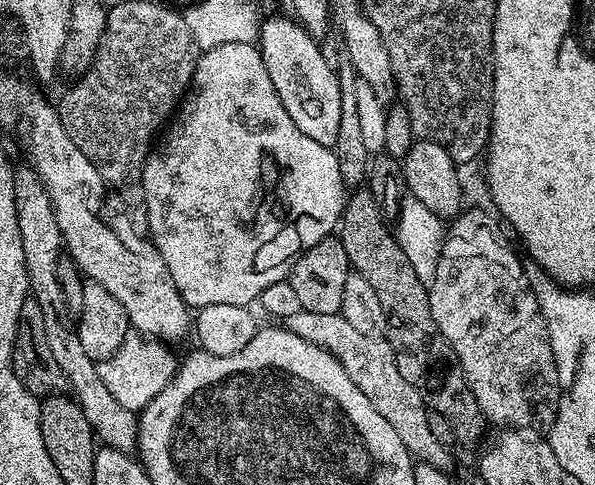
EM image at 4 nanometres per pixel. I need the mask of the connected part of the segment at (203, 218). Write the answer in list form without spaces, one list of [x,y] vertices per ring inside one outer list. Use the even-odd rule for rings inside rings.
[[[218,44],[218,48],[203,51],[197,57],[192,85],[185,93],[174,117],[167,123],[168,135],[164,143],[151,151],[144,165],[144,203],[148,213],[147,237],[156,246],[162,256],[162,264],[170,268],[170,276],[174,280],[174,288],[182,296],[182,300],[190,308],[209,306],[210,304],[238,304],[251,307],[259,299],[266,288],[275,282],[283,282],[289,277],[290,267],[301,253],[309,250],[318,240],[329,237],[337,229],[340,216],[344,213],[346,201],[346,185],[338,168],[336,153],[332,148],[318,144],[318,140],[310,140],[290,120],[290,112],[282,108],[282,100],[278,100],[278,92],[274,92],[274,83],[270,80],[270,72],[266,72],[266,64],[260,55],[259,45]]]

